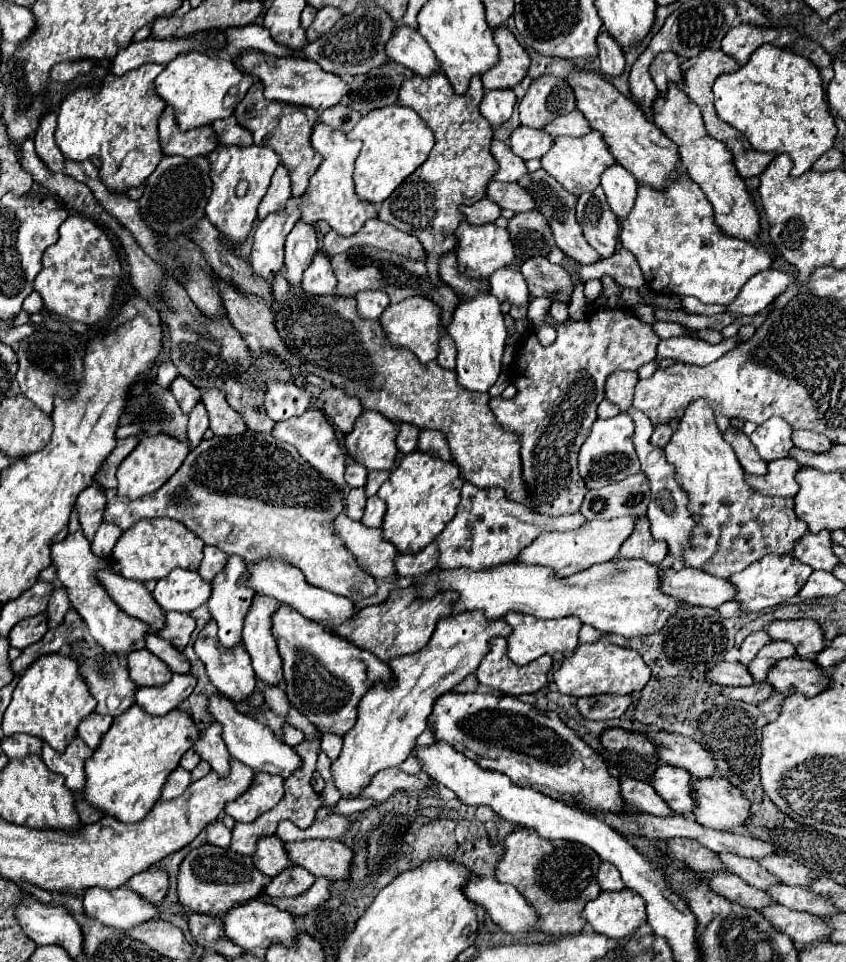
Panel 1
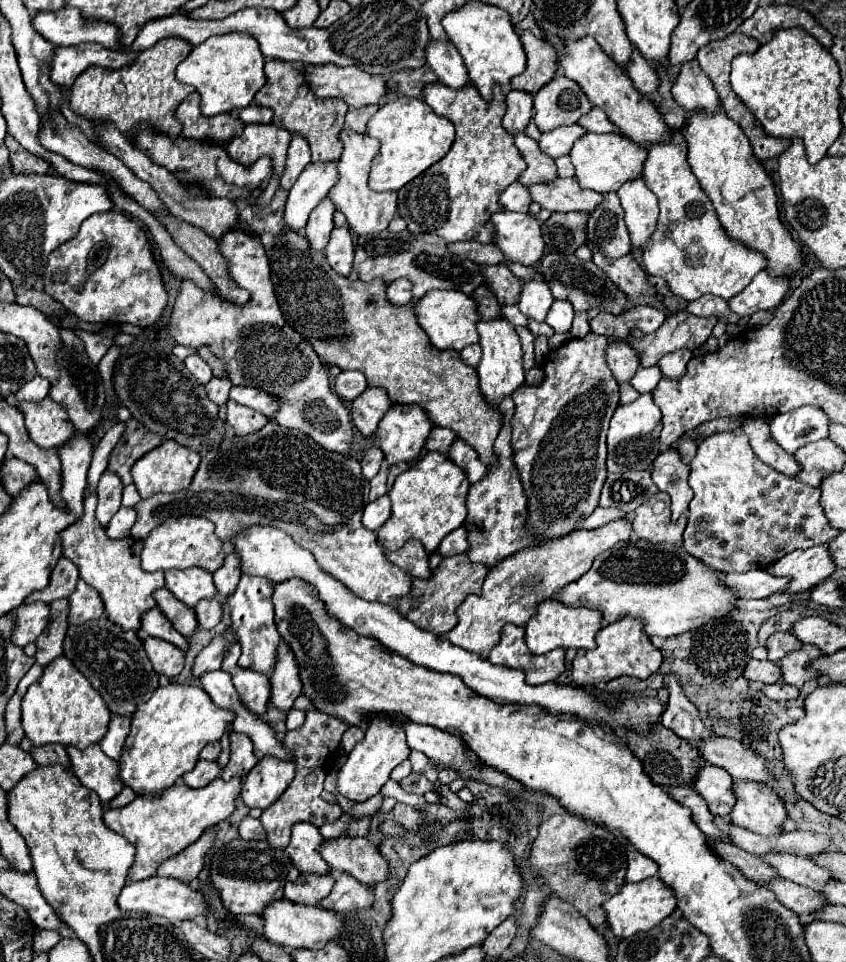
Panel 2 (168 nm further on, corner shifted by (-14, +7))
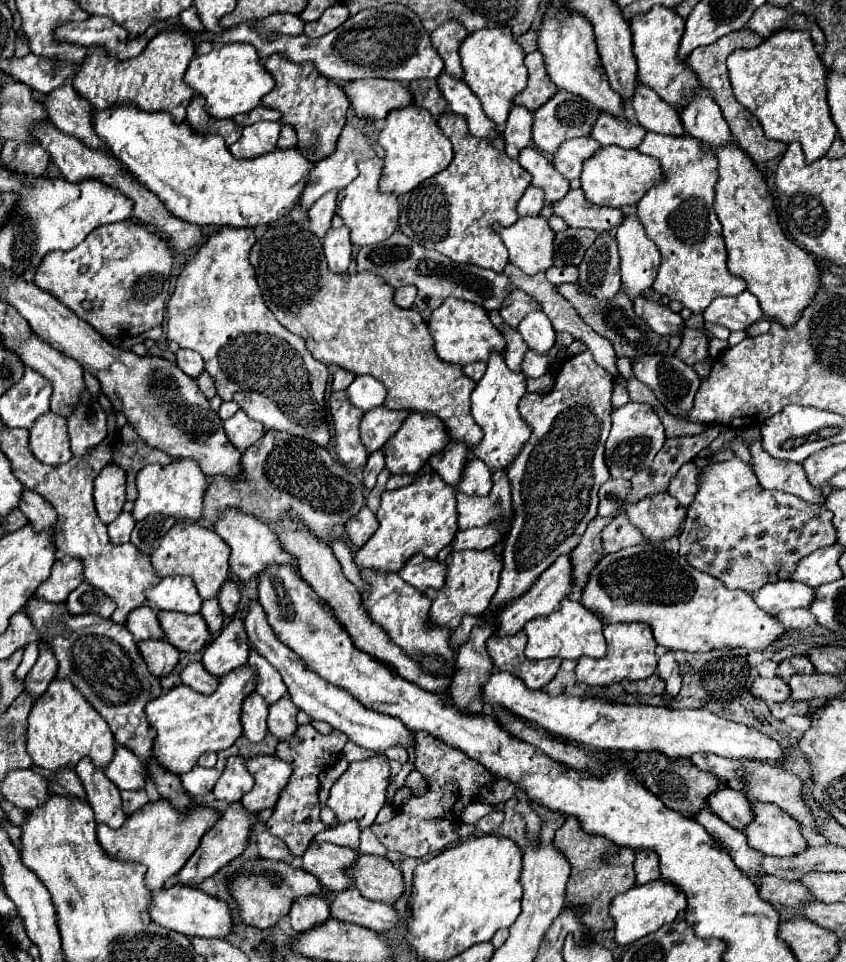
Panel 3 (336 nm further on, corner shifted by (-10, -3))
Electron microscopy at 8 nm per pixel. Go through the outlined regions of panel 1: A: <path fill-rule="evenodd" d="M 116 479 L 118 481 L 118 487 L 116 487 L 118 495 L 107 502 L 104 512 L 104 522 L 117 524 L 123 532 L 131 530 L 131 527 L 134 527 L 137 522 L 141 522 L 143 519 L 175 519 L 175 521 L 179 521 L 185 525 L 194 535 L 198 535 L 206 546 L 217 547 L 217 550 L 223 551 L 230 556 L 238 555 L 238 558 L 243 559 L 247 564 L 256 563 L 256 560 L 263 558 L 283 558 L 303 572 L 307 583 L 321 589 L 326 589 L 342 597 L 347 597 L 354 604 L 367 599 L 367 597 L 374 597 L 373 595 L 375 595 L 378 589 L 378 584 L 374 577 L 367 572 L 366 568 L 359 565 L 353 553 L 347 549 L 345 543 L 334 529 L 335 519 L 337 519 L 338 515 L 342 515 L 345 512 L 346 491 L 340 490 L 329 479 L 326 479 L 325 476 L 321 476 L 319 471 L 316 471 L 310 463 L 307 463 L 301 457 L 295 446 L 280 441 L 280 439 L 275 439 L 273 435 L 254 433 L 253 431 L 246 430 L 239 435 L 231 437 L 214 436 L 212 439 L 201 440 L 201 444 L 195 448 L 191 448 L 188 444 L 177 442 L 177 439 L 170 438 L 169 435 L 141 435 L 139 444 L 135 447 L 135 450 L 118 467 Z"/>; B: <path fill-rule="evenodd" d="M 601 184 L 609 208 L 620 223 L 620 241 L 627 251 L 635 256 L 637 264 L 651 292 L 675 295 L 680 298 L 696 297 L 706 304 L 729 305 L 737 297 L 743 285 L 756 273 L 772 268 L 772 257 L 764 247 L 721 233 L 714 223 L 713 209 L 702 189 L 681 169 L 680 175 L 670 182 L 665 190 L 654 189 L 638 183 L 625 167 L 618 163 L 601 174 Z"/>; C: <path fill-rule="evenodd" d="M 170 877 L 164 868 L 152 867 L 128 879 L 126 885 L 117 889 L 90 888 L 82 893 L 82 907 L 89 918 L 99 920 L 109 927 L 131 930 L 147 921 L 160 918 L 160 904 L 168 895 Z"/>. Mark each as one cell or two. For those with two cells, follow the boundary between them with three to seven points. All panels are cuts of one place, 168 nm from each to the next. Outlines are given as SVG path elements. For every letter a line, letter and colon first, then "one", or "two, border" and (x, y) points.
A: two, border (191, 448), (183, 462), (168, 480), (152, 493), (143, 494), (133, 499), (118, 495)
B: two, border (638, 183), (634, 204), (621, 225)
C: two, border (125, 887), (136, 891), (159, 906)

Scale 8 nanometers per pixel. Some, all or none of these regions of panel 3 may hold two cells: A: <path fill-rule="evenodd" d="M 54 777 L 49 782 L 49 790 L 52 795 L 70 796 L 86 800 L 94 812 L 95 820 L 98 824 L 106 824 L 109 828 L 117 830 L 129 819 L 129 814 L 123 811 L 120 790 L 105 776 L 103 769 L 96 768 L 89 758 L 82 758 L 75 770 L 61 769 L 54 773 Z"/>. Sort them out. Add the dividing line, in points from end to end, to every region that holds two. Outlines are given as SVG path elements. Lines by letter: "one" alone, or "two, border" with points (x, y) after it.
A: two, border (74, 771), (85, 790), (86, 799)

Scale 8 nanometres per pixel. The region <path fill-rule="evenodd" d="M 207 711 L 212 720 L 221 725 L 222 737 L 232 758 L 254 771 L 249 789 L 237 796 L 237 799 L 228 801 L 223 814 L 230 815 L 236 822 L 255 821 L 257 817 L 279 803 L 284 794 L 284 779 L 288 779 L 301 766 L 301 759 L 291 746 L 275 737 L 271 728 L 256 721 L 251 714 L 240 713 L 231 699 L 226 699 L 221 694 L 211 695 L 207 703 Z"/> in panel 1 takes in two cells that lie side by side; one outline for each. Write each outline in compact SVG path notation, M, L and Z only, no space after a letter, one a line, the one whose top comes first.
M221 694L211 695L207 703L207 711L212 720L221 725L222 737L232 758L244 763L246 767L251 767L254 772L279 775L284 780L301 766L301 759L291 746L277 739L271 728L256 721L253 715L240 713L231 699L226 699Z
M254 772L249 789L237 799L228 801L223 814L236 822L250 823L279 803L284 794L284 780L279 775Z

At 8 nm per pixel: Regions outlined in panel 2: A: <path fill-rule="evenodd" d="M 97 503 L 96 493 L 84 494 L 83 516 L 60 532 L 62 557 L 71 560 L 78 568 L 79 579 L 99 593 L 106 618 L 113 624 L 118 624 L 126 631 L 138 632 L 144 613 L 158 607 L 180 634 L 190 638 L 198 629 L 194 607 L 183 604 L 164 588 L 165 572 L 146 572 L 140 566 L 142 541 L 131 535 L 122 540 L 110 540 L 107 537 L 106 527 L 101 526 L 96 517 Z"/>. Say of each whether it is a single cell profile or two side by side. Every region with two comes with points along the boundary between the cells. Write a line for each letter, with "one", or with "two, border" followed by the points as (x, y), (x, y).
A: two, border (163, 588), (158, 587), (152, 592), (151, 596), (156, 601), (157, 606)

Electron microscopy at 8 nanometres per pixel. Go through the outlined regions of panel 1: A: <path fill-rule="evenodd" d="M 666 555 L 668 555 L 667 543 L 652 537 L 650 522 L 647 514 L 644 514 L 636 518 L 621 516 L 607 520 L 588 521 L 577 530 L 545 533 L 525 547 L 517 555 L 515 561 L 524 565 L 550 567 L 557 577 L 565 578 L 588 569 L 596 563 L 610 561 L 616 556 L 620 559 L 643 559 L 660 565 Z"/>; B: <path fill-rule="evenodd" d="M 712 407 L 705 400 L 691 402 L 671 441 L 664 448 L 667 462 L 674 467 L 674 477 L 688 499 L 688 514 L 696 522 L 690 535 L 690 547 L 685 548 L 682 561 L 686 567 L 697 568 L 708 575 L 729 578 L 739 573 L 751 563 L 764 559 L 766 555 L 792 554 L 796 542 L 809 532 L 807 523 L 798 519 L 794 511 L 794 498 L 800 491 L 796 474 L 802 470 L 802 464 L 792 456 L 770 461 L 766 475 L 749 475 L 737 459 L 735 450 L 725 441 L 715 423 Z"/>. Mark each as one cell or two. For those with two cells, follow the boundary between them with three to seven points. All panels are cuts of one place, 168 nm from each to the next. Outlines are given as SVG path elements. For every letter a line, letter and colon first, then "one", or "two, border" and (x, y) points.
A: two, border (636, 518), (632, 531), (619, 547), (618, 555)
B: two, border (746, 474), (745, 481), (762, 494), (791, 496), (793, 498)

